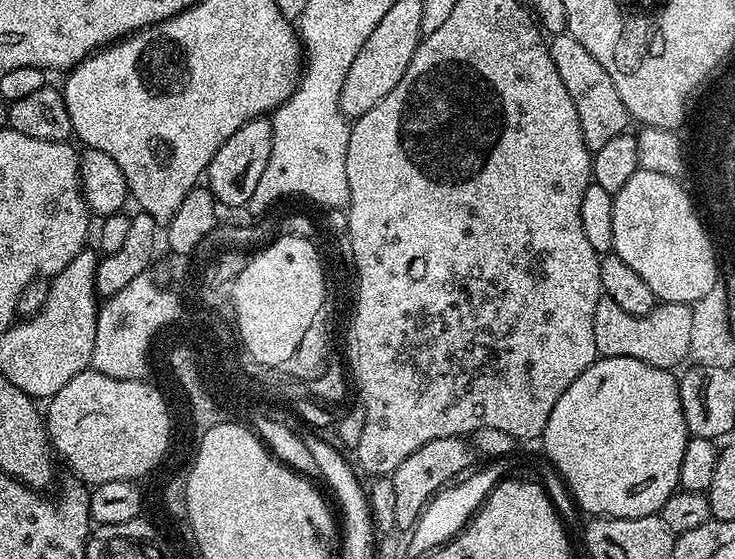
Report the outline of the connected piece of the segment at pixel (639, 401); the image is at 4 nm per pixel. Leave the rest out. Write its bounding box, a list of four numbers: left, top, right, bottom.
[542,356,689,518]

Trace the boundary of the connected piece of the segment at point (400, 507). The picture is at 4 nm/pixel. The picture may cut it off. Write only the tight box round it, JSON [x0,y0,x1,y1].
[390,436,473,530]

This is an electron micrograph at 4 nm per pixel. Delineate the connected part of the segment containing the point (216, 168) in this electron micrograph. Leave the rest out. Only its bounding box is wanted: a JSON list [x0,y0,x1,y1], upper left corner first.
[206,118,272,209]

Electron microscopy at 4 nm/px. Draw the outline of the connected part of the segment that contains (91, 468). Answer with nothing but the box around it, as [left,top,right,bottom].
[46,370,174,486]

